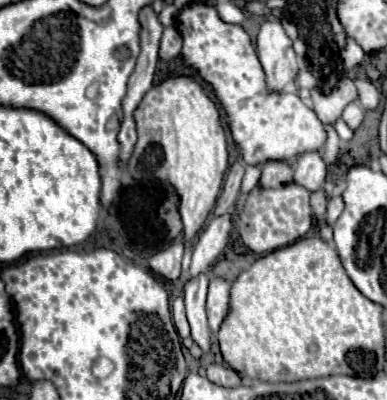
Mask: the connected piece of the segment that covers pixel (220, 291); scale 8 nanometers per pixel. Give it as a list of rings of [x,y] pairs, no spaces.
[[[212,275],[208,285],[206,315],[208,315],[208,325],[214,333],[220,329],[224,315],[228,315],[228,307],[230,307],[230,285],[224,279]]]

